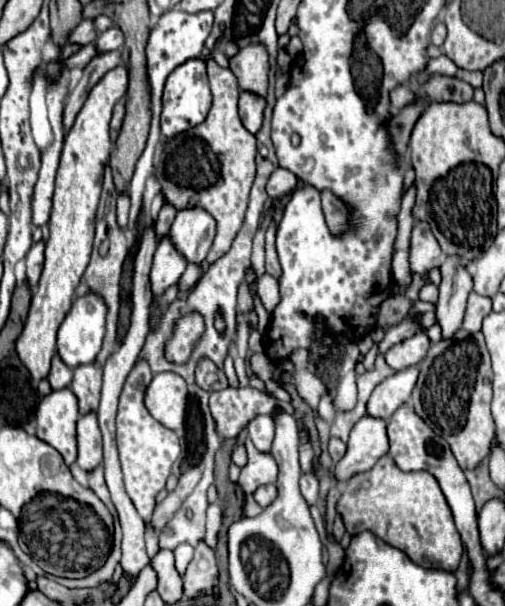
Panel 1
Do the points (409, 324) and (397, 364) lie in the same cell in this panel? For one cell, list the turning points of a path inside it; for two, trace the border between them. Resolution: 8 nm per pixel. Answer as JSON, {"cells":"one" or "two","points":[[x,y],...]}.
{"cells":"two","points":[[383,355],[386,355],[386,352],[392,346],[411,338],[422,330]]}

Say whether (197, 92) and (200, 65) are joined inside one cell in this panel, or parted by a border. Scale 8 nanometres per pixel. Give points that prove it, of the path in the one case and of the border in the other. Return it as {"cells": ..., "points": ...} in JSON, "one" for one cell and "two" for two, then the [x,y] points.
{"cells":"one","points":[[191,90],[191,65]]}

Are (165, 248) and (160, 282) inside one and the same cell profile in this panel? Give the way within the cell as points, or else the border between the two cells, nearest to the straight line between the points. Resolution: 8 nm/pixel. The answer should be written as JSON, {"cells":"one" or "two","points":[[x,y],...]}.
{"cells":"one","points":[[159,281]]}

